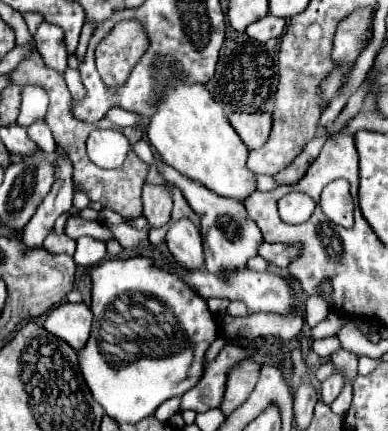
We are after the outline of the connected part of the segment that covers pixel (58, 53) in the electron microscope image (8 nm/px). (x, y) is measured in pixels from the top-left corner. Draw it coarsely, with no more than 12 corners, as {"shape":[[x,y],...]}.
{"shape":[[43,22],[37,50],[45,64],[63,74],[67,50],[63,28]]}

